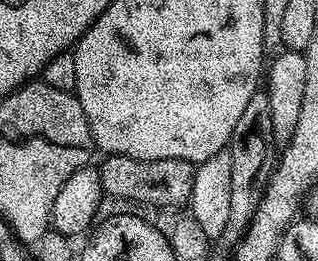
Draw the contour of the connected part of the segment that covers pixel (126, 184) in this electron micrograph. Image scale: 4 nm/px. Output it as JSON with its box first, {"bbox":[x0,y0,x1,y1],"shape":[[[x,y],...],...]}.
{"bbox":[97,155,196,208],"shape":[[[109,155],[102,160],[103,164],[98,164],[97,170],[99,180],[103,186],[104,196],[113,199],[123,199],[126,203],[137,203],[144,208],[152,207],[178,207],[186,208],[191,201],[193,193],[193,177],[195,176],[196,164],[180,159],[162,159],[161,161],[141,161],[133,157],[124,155]]]}

